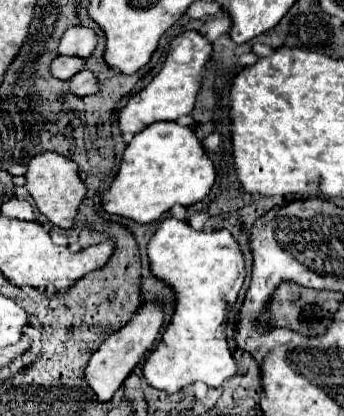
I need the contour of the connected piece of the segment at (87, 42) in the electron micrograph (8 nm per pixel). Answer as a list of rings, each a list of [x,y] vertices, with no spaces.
[[[85,26],[67,28],[67,32],[63,34],[61,44],[59,44],[59,54],[89,58],[97,46],[97,40],[99,38],[93,28],[85,28]]]

